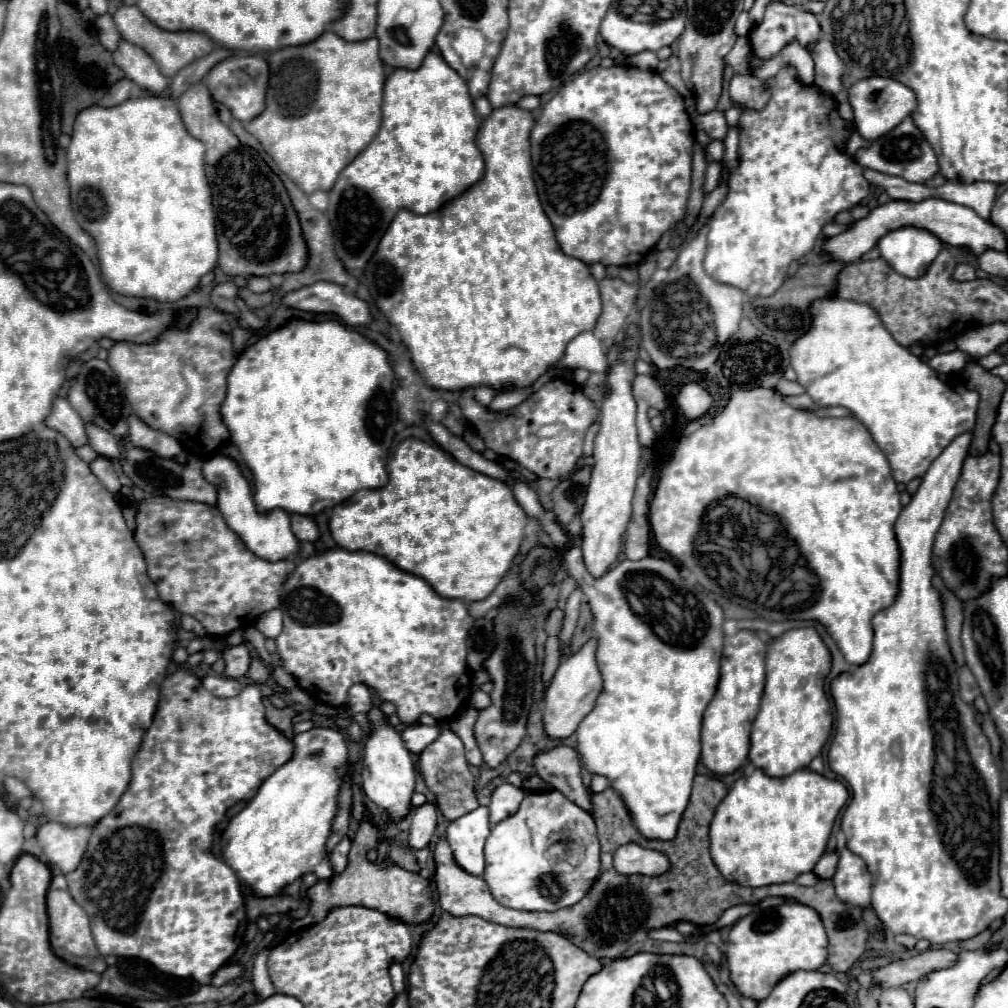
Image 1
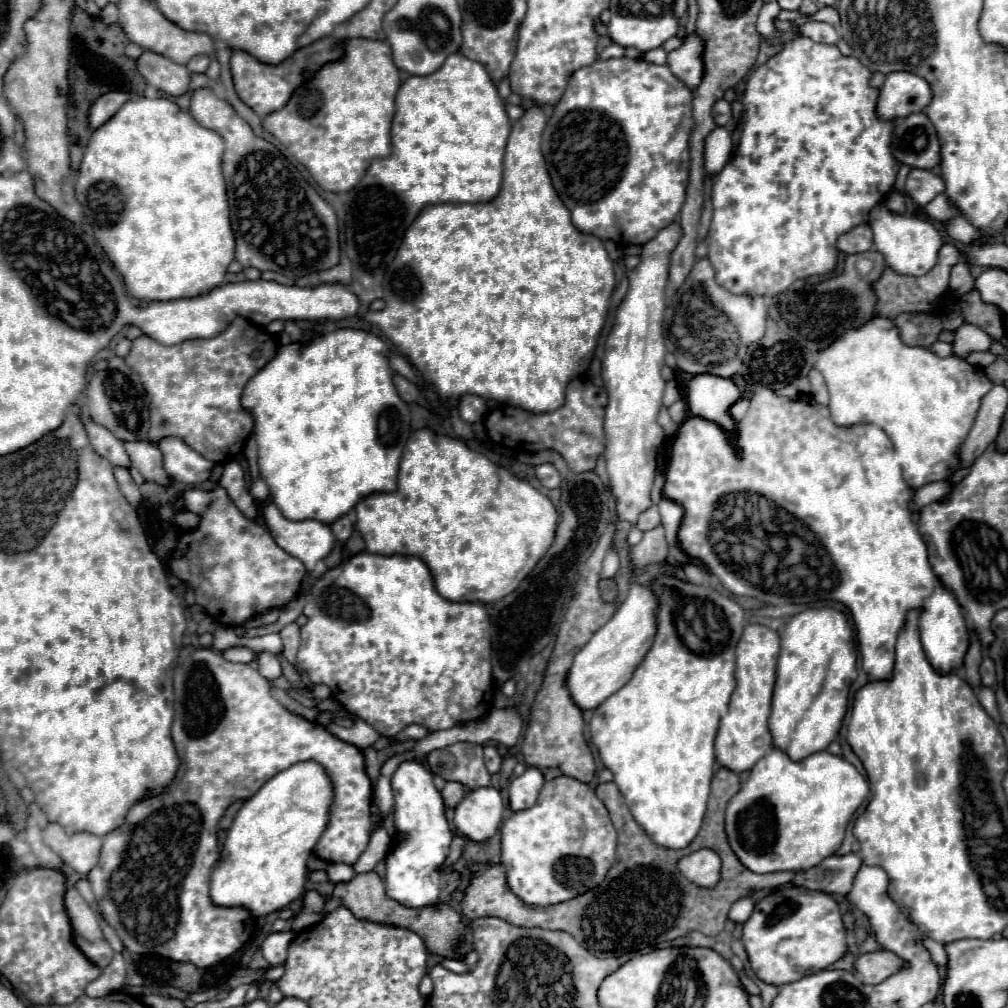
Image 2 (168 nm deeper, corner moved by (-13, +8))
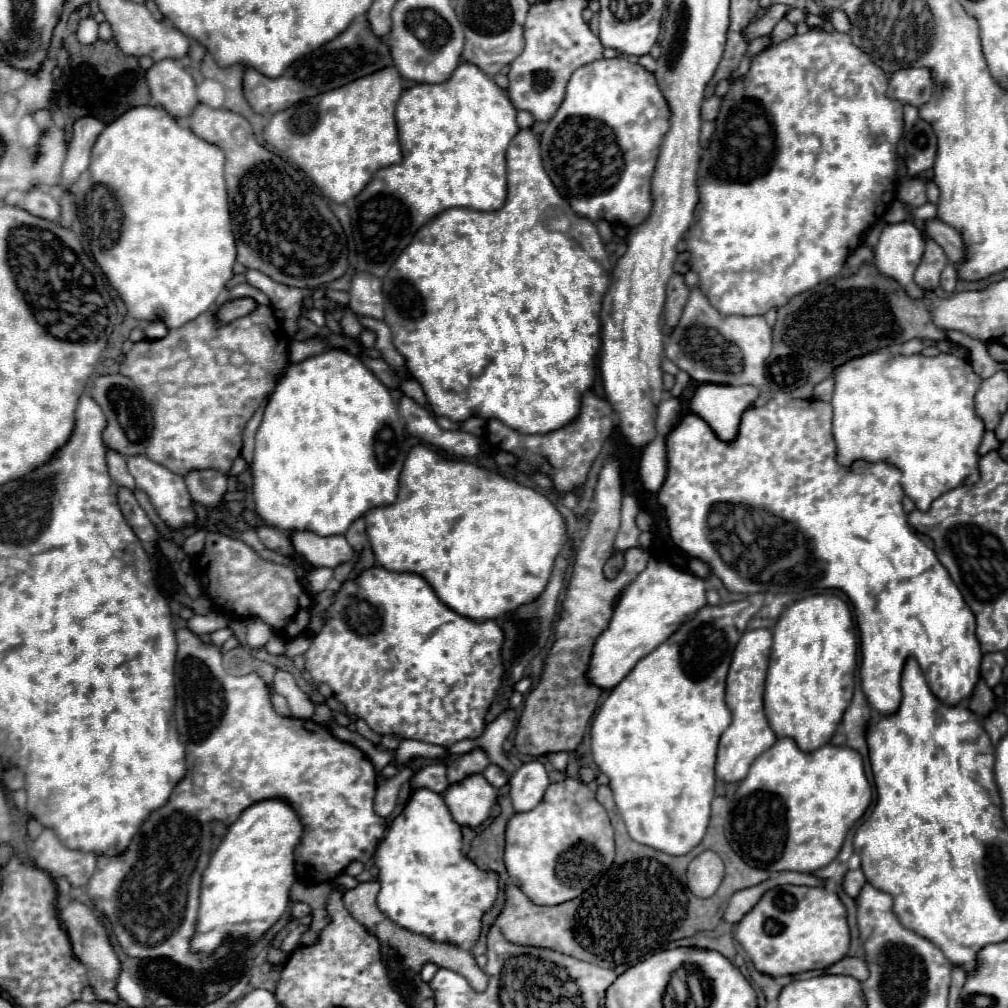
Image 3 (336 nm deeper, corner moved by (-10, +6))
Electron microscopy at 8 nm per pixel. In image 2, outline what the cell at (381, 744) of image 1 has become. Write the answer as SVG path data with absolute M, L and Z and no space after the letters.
M408 759L398 765L398 769L392 775L392 793L394 793L394 823L396 829L406 833L404 841L394 841L394 847L386 855L386 895L390 899L400 901L406 907L426 907L426 905L436 905L440 901L450 901L450 893L458 885L458 875L456 873L440 873L438 867L444 863L448 855L448 847L452 841L452 831L446 823L444 817L444 801L438 789L432 783L432 773L426 769L422 763L416 759Z

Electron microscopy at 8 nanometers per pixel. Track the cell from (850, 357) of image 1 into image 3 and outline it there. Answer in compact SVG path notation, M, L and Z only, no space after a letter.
M877 351L877 353L869 353L863 355L859 359L853 359L849 363L845 363L843 367L839 367L835 371L835 393L831 399L833 405L833 439L837 443L837 461L843 467L853 467L853 463L867 461L867 463L889 463L893 467L897 467L901 471L901 487L905 491L907 497L911 497L917 505L919 511L929 511L931 503L941 497L943 493L961 487L965 483L967 477L971 475L979 475L979 445L983 441L983 433L985 433L985 425L983 419L975 413L975 393L981 385L981 377L971 369L967 359L961 359L953 353L939 353L935 357L925 357L925 355L897 355L897 353L887 353L887 351Z

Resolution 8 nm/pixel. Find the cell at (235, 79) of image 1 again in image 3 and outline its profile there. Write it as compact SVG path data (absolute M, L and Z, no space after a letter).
M357 17L345 33L341 33L333 41L325 43L317 51L295 61L277 79L269 79L265 75L261 75L259 71L247 69L247 73L245 73L245 97L247 97L247 101L255 113L277 113L277 111L291 107L293 103L297 103L301 99L343 87L355 79L367 77L371 73L377 73L377 71L391 67L391 65L393 65L393 59L391 59L391 47L387 45L387 41L381 41L381 37L377 37L371 31L367 17Z

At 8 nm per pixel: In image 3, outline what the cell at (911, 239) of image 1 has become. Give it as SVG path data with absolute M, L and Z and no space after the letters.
M913 223L887 225L875 245L875 265L883 275L899 281L911 297L921 297L913 273L925 251L925 237Z

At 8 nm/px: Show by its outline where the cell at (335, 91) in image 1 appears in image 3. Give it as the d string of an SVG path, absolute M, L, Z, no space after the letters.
M389 67L389 71L377 71L377 75L357 79L357 83L349 83L349 87L327 91L323 95L299 101L293 107L275 113L265 127L263 137L277 151L285 153L301 171L305 171L305 175L323 191L327 199L331 199L333 203L347 203L367 187L367 183L379 169L397 165L403 159L395 123L395 105L401 93L401 75L395 67Z

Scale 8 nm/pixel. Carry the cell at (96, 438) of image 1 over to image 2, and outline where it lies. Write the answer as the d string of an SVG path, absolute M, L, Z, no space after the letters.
M124 441L124 447L130 455L132 465L142 473L146 481L154 481L160 485L168 483L168 475L162 467L162 455L156 445L150 441Z

